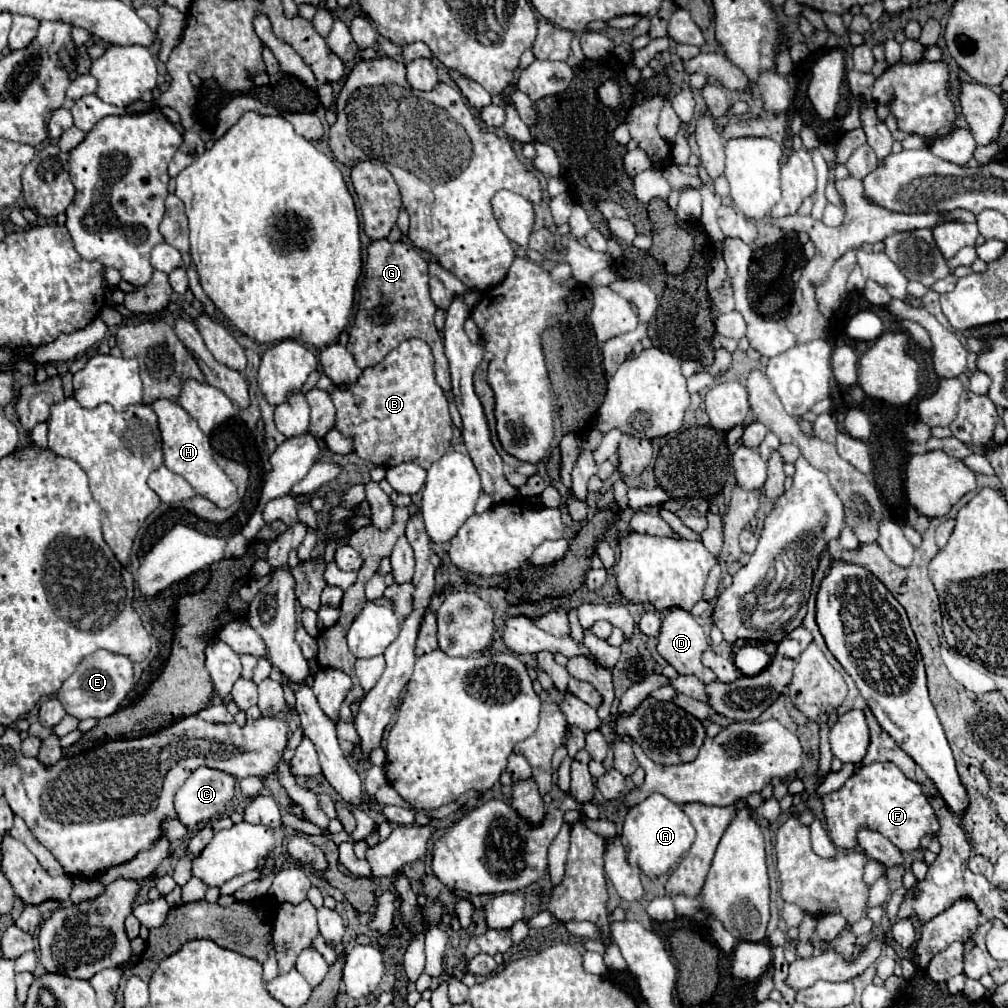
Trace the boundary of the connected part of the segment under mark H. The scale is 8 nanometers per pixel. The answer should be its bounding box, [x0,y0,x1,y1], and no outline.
[152,400,238,510]

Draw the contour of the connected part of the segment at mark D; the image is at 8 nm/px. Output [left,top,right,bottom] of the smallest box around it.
[658,608,716,682]

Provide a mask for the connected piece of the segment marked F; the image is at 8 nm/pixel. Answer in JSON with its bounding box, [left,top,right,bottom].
[822,762,940,852]

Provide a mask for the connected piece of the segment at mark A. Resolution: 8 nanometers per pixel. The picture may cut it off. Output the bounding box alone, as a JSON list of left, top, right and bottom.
[622,794,696,878]

